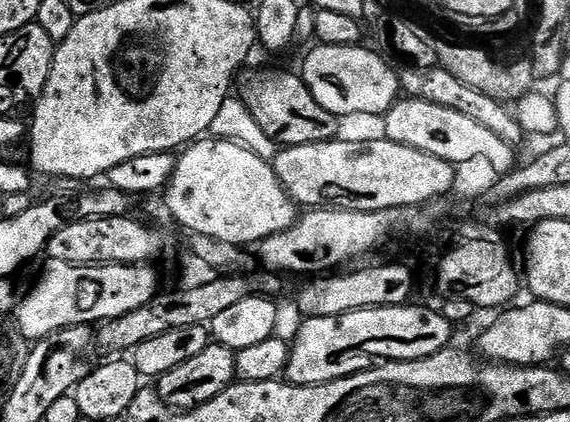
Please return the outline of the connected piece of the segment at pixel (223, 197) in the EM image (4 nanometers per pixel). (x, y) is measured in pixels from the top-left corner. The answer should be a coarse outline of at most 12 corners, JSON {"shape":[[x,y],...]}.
{"shape":[[234,141],[176,158],[166,196],[189,234],[251,247],[298,206]]}

